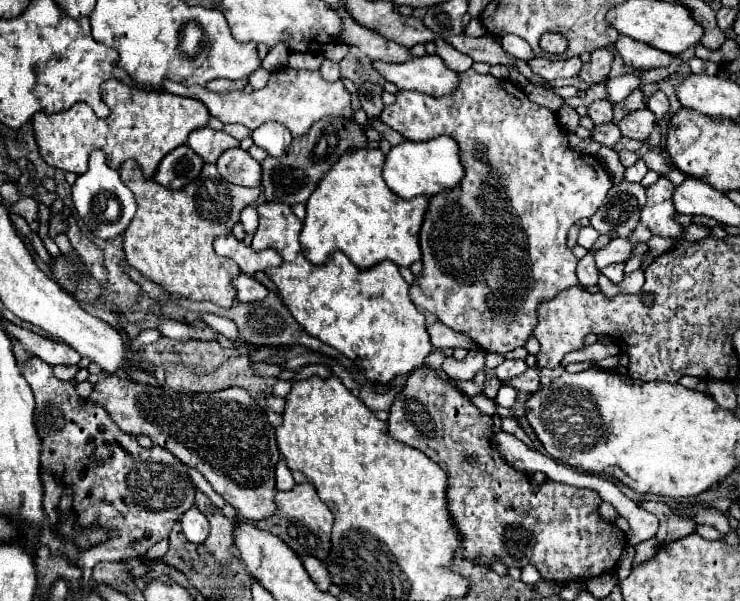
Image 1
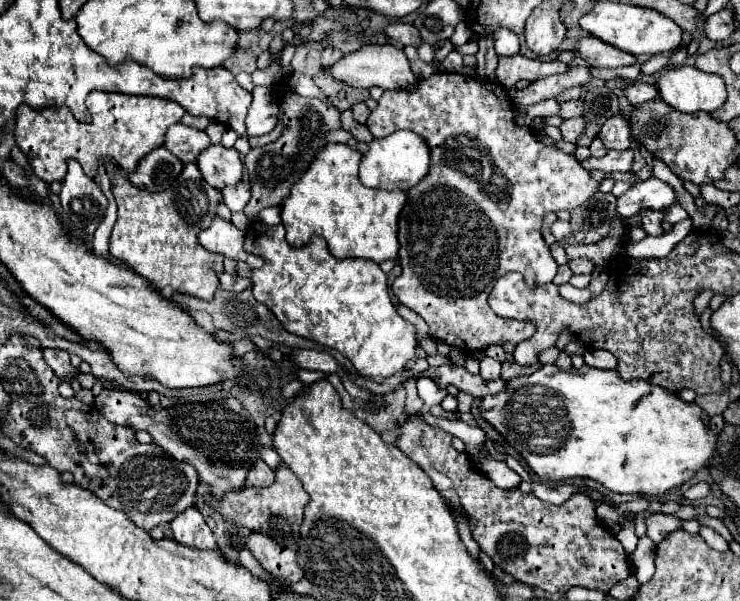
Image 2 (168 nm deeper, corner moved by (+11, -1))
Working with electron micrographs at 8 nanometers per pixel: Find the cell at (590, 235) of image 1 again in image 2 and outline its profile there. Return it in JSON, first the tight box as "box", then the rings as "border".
{"box":[551,220,571,242],"border":[[[557,220],[557,222],[553,224],[551,232],[553,232],[553,236],[557,238],[557,242],[561,242],[561,240],[569,238],[569,236],[571,236],[571,228],[569,228],[569,222],[561,222],[561,220]]]}

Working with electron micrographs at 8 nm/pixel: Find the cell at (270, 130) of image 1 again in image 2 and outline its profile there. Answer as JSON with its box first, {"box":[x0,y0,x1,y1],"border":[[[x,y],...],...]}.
{"box":[245,86,279,138],"border":[[[255,86],[253,104],[245,118],[247,138],[269,134],[277,124],[277,114],[279,114],[279,104],[273,96],[273,90],[265,86]]]}

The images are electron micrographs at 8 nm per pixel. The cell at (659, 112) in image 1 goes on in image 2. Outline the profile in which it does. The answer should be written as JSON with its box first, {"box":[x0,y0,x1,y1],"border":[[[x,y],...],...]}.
{"box":[625,82,657,106],"border":[[[631,82],[627,88],[625,88],[625,96],[627,100],[633,104],[633,106],[639,106],[643,102],[649,102],[657,96],[657,90],[655,86],[651,84],[643,84],[643,82]]]}

